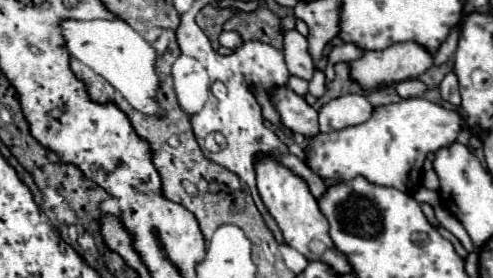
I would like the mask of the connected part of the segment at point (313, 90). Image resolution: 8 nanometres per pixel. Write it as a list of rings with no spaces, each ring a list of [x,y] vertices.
[[[315,69],[313,79],[309,81],[309,93],[311,93],[313,97],[321,97],[321,95],[325,93],[325,83],[327,83],[325,73],[323,73],[321,69]]]

